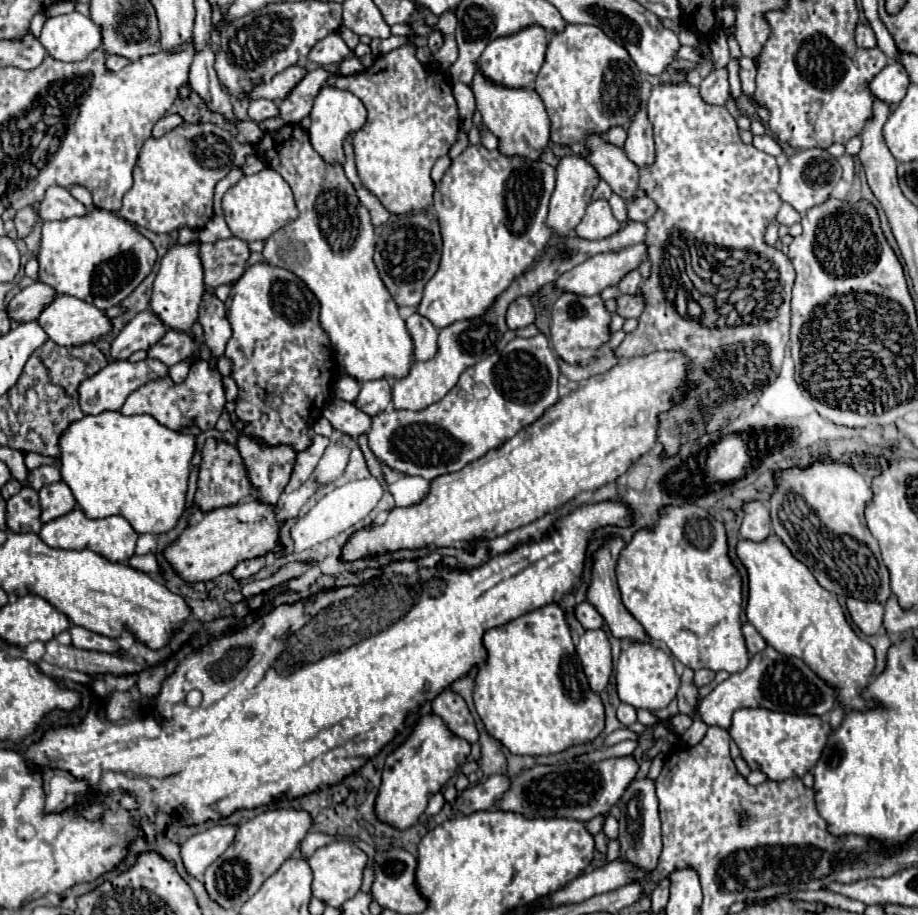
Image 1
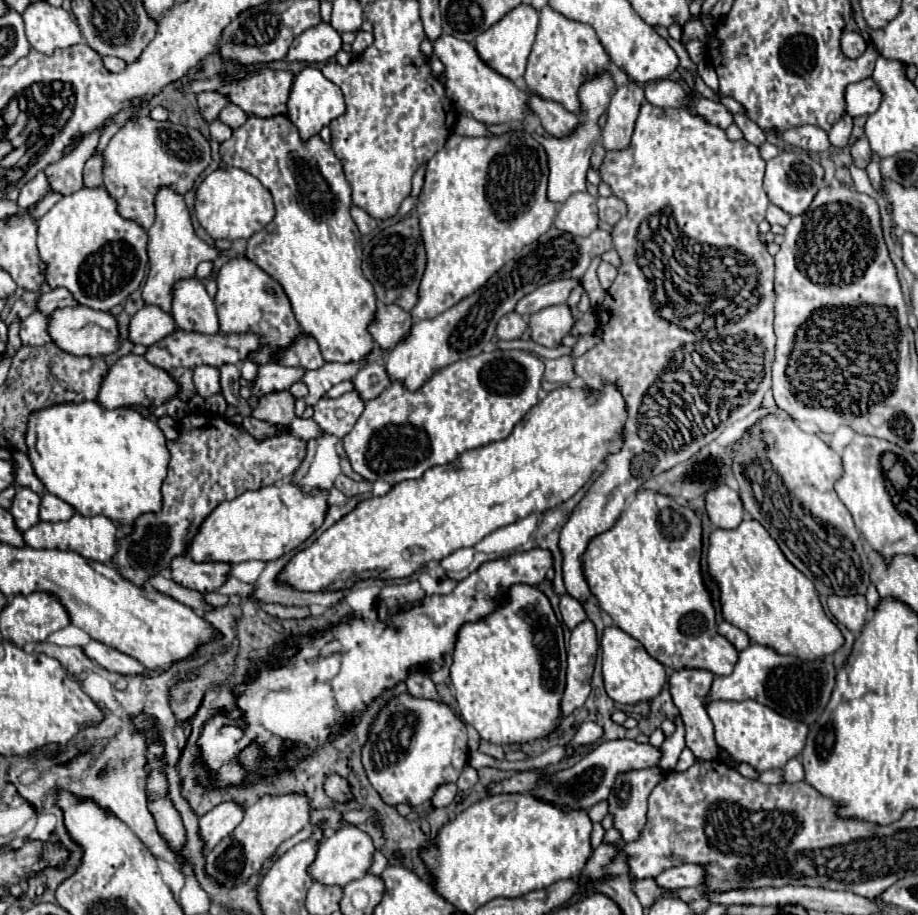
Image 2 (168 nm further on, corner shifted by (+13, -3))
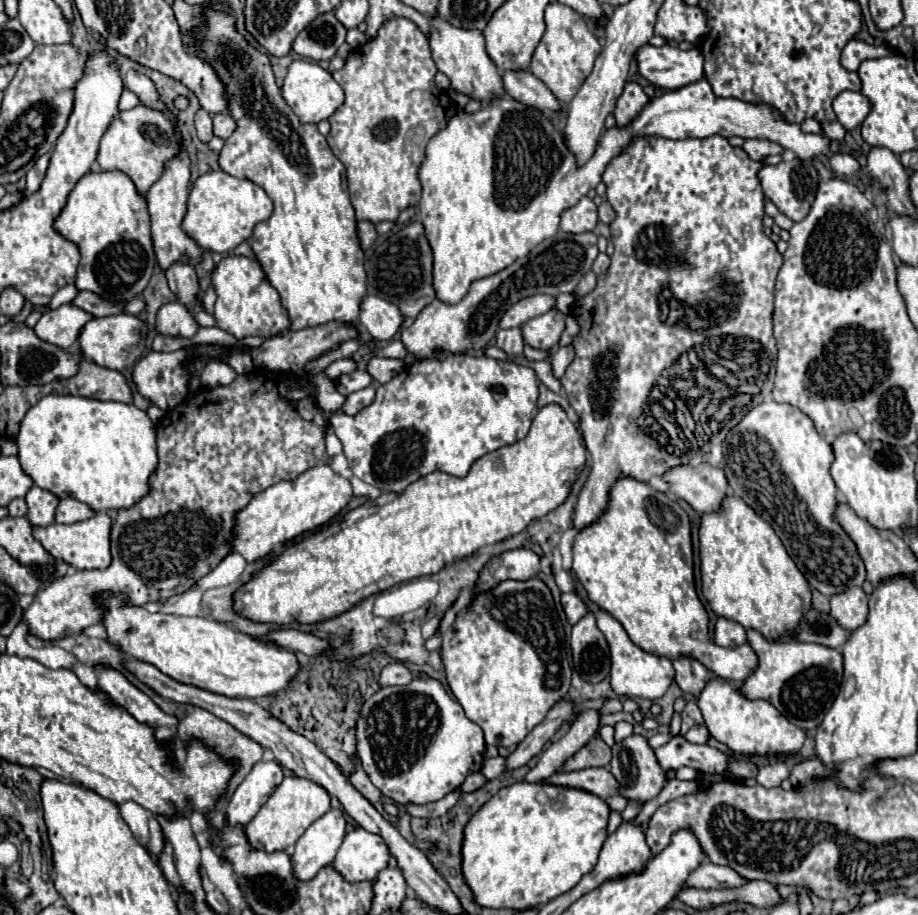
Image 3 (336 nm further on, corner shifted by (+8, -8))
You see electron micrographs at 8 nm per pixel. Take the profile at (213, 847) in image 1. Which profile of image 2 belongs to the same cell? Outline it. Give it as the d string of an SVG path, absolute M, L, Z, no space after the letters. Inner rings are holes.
M223 801L205 813L199 821L201 837L205 839L205 851L211 851L223 837L227 837L237 827L237 823L241 823L243 813L243 805L235 801Z

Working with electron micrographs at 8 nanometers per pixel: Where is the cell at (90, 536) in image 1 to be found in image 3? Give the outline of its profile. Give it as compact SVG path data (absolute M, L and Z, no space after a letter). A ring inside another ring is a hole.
M100 512L90 520L82 520L76 524L50 524L46 528L34 528L34 538L44 546L48 554L56 560L62 560L76 570L94 570L94 568L108 568L112 562L110 556L110 526L112 520L108 514Z

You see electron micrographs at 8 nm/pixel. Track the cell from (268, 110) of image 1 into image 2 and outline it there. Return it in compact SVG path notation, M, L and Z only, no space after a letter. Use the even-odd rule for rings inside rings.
M225 105L225 107L221 109L221 113L219 113L219 117L217 117L217 119L219 119L219 121L223 121L225 125L229 125L231 129L237 129L239 125L243 125L243 123L245 123L247 113L245 113L245 111L241 111L239 107Z

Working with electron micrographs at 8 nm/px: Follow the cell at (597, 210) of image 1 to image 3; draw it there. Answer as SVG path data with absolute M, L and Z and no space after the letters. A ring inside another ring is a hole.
M584 196L576 206L562 212L560 230L570 234L582 234L582 232L592 232L596 224L598 224L598 208L592 202L592 198Z

